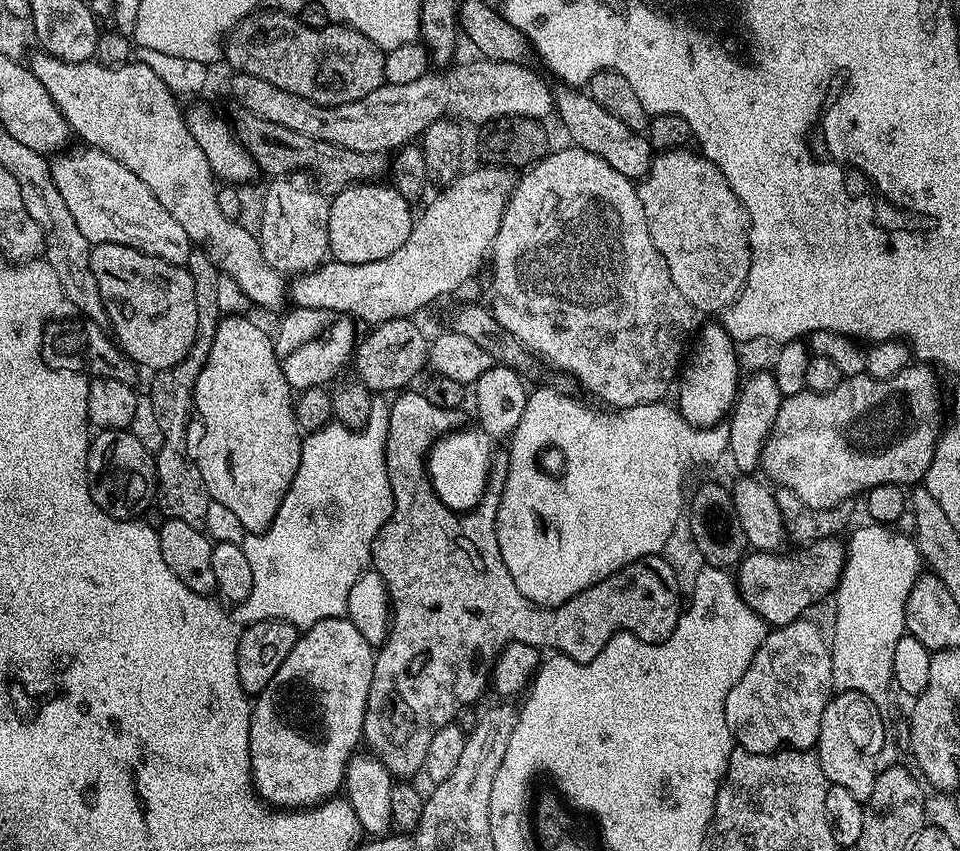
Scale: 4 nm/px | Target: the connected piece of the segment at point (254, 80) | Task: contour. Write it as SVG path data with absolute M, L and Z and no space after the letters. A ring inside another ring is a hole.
M475 58L469 64L453 63L443 70L433 71L414 78L414 82L401 84L381 84L378 90L366 94L366 98L358 98L358 102L346 102L338 106L322 106L310 102L306 98L298 98L298 94L290 94L290 90L281 90L266 78L251 76L237 71L232 80L232 96L240 103L239 107L245 112L254 114L266 122L274 122L278 126L286 126L286 130L295 130L298 134L306 134L306 138L318 138L318 142L330 142L334 146L346 146L346 150L359 152L391 153L405 144L413 143L423 136L426 126L445 117L455 118L457 121L469 120L475 126L483 126L503 116L525 116L531 120L547 121L547 116L554 112L554 94L548 90L543 78L523 63L510 61L485 60Z

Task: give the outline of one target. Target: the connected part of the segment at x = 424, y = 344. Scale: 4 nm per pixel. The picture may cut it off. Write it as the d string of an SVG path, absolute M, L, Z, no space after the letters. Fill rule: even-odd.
M397 318L387 320L384 324L377 324L371 329L368 337L361 339L358 351L354 356L356 364L355 375L368 387L373 394L388 394L384 392L399 393L407 389L408 384L420 371L425 371L428 363L429 337L424 337L422 329L416 325L412 318Z

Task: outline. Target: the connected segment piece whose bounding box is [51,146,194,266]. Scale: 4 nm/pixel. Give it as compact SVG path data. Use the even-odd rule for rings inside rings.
M87 146L81 149L81 152L69 151L57 155L51 161L51 167L54 183L75 224L90 244L121 244L171 264L187 265L194 250L192 240L186 230L182 230L182 225L167 212L166 206L162 206L162 202L150 194L150 186L146 186L138 174L126 170L122 162L110 158L110 154Z

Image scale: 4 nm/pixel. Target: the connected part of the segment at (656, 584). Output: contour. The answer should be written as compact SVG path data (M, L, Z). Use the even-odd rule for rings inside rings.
M401 391L388 409L384 465L388 478L398 478L398 500L394 500L394 506L398 506L398 542L390 542L390 546L402 552L394 560L394 570L400 570L400 574L386 574L384 579L388 584L392 619L388 626L388 637L376 652L362 737L367 751L378 756L394 778L412 778L415 772L419 773L423 769L426 750L430 750L430 738L434 738L442 726L453 723L458 710L475 705L484 688L486 692L485 673L483 676L476 672L476 664L491 665L507 644L522 642L541 650L552 648L548 650L568 656L579 664L588 664L598 658L606 642L610 642L610 638L619 632L628 632L646 644L659 644L667 640L680 621L682 611L682 589L674 570L670 570L660 554L628 564L602 582L574 594L574 598L553 608L530 602L530 598L526 598L522 590L514 586L514 578L510 578L510 570L506 570L506 562L502 562L502 550L498 550L496 515L508 477L507 459L493 459L484 497L475 508L461 513L449 510L428 480L427 459L428 451L441 436L447 436L461 427L461 413L454 408L434 406L423 391L412 391ZM398 564L406 564L406 588L402 586L404 568L396 568Z

